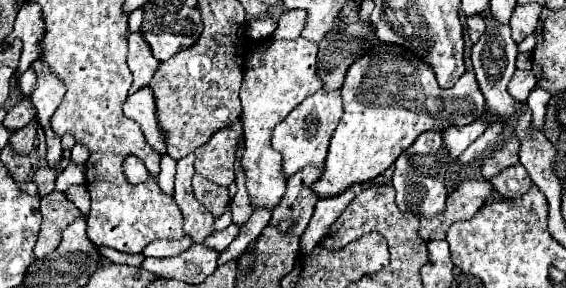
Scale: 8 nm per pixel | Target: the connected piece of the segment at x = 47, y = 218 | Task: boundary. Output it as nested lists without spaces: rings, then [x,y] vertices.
[[[57,191],[41,197],[41,215],[43,215],[43,223],[41,223],[39,239],[35,245],[37,259],[57,249],[57,245],[61,243],[63,229],[75,219],[83,217],[81,211],[75,207],[75,203],[69,201],[65,193],[57,193]]]

